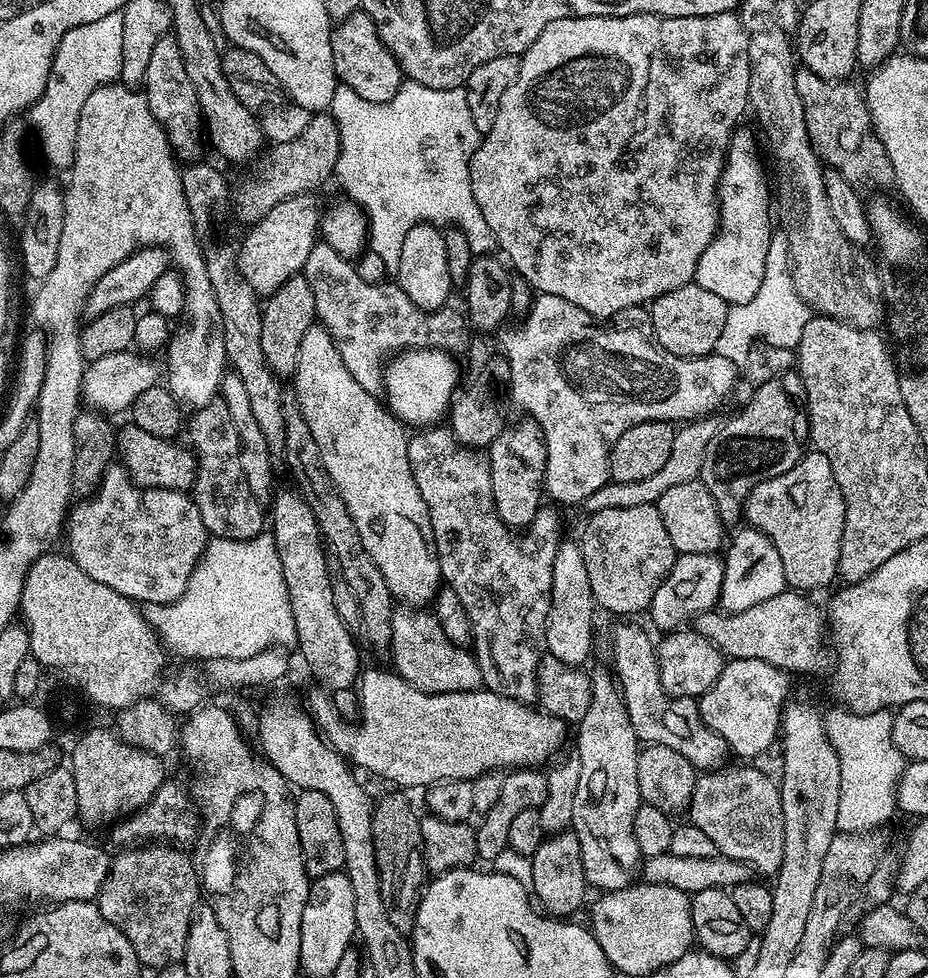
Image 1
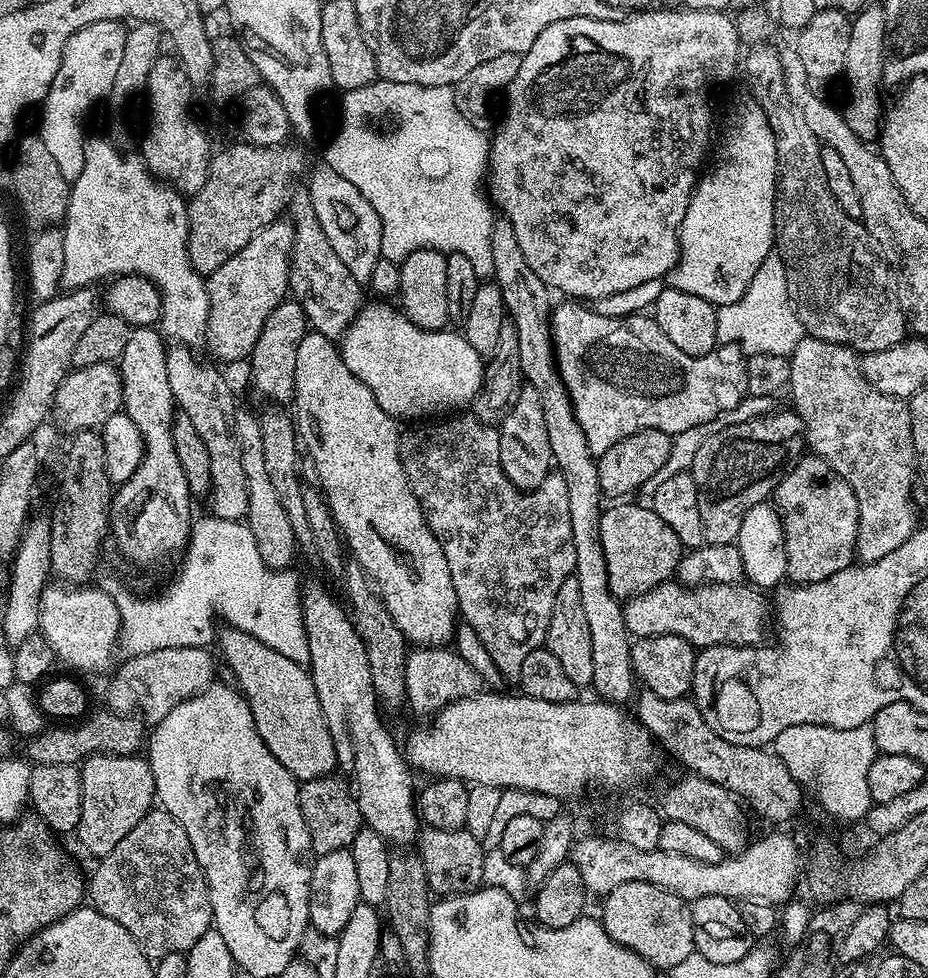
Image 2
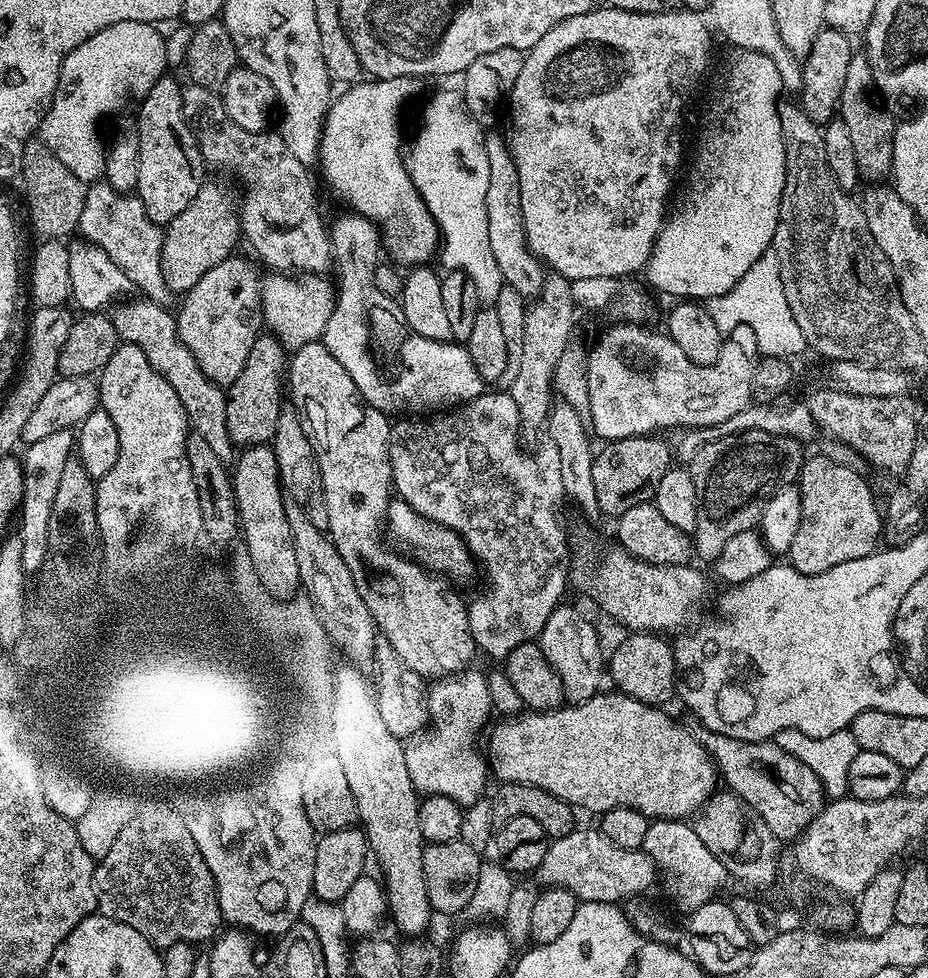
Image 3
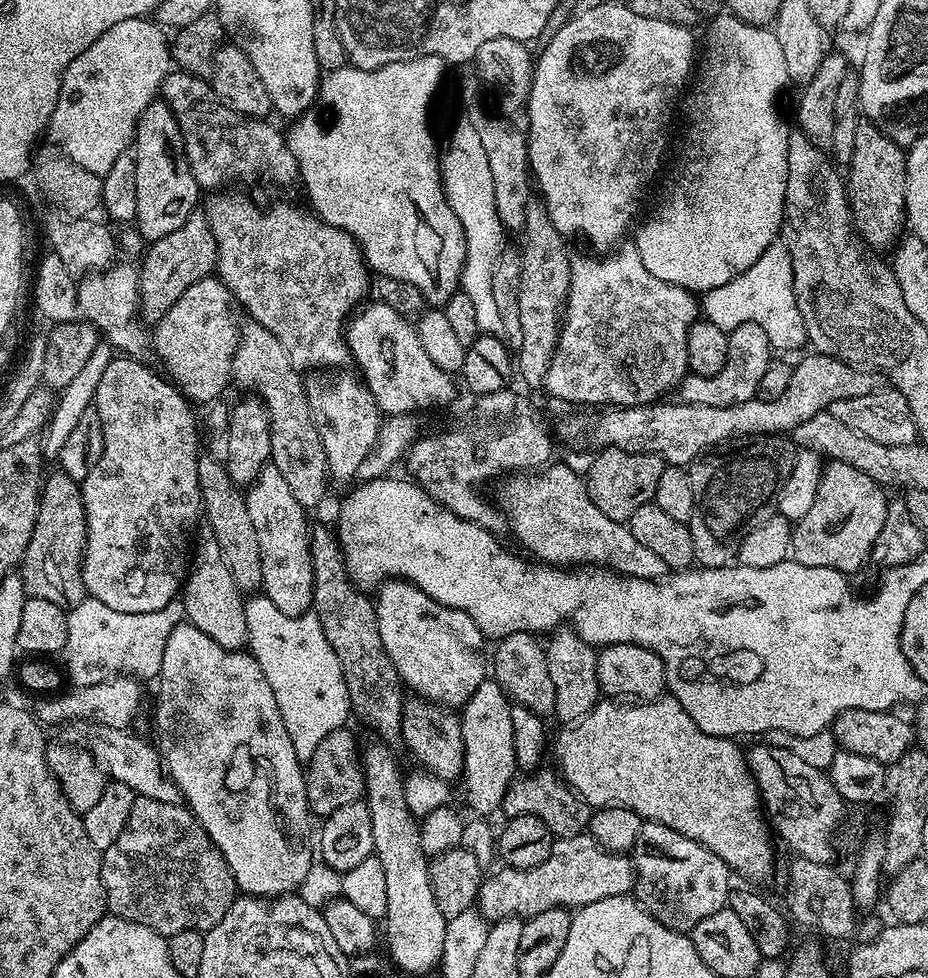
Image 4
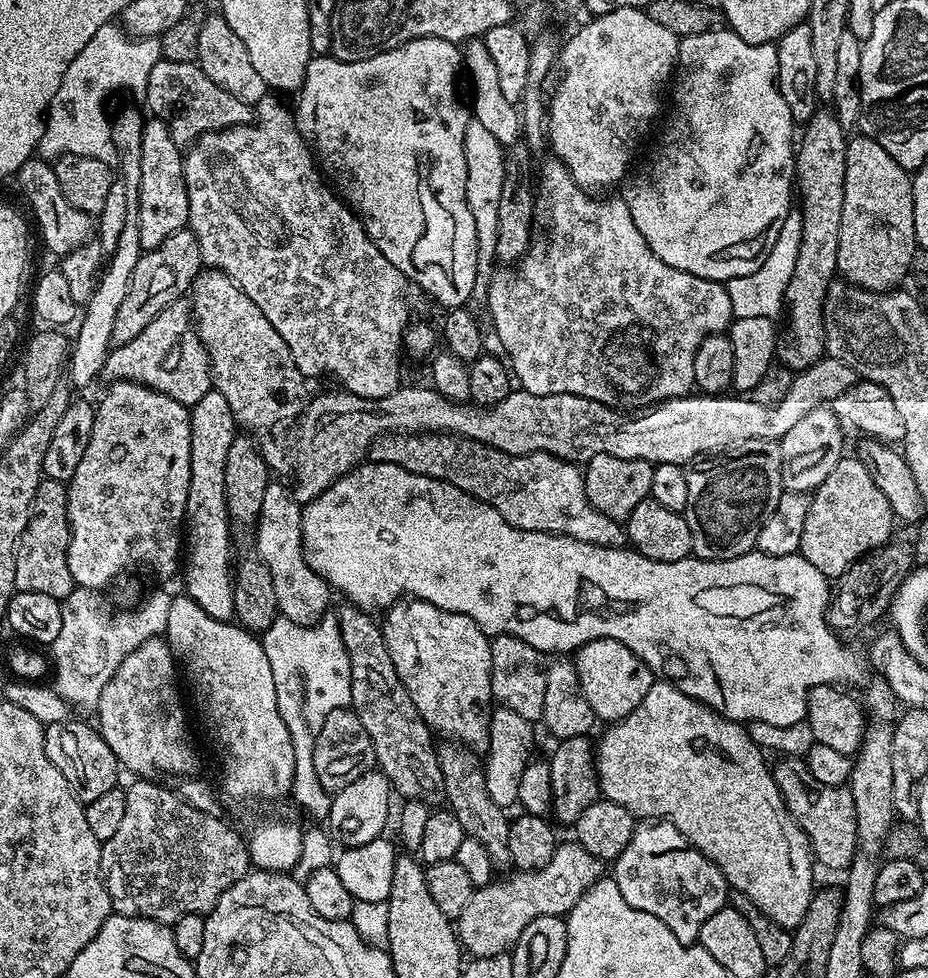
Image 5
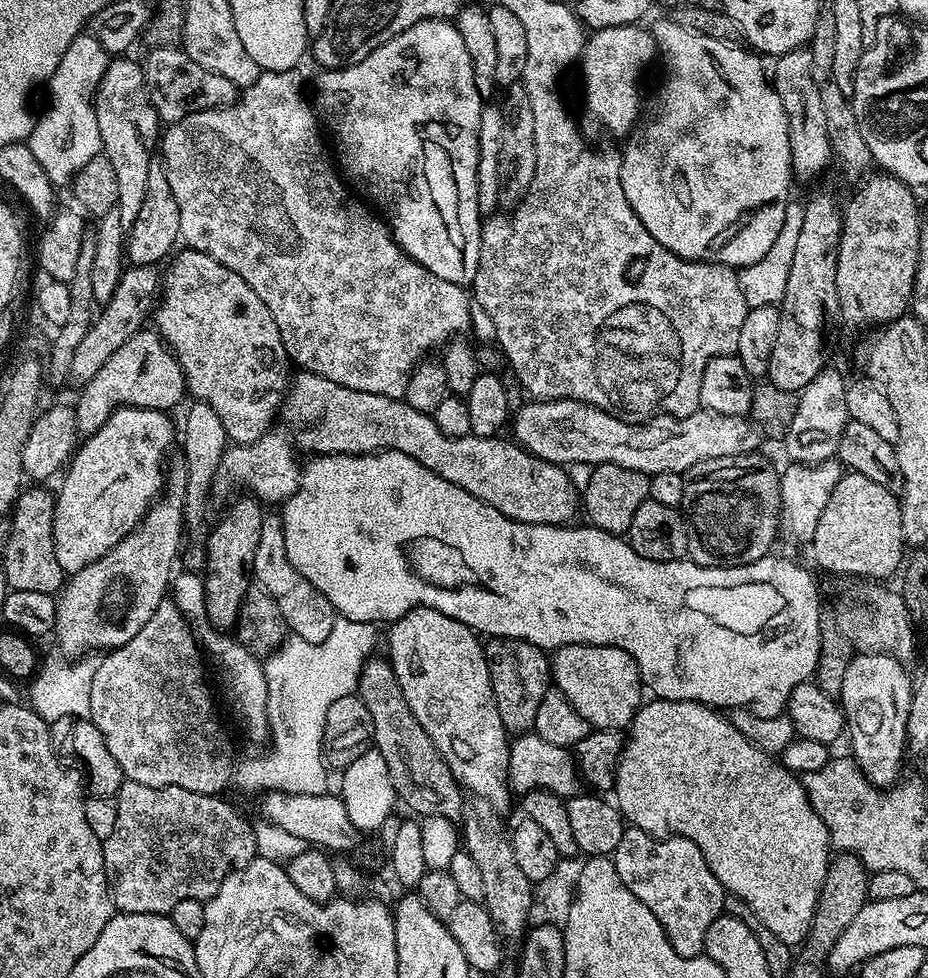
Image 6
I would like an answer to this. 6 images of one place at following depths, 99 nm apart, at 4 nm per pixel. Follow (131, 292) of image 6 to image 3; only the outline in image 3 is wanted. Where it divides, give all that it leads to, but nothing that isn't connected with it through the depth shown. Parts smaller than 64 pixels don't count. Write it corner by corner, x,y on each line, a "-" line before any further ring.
206,182
194,194
194,202
178,214
164,228
164,246
162,248
162,274
166,278
166,286
174,294
188,292
218,262
233,255
236,243
241,243
240,214
237,201
220,184

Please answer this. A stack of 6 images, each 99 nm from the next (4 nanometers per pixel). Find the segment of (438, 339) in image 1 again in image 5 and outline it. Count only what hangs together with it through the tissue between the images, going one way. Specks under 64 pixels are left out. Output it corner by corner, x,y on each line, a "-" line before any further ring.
161,59
150,70
150,78
143,99
148,99
148,108
155,119
168,124
174,142
181,146
195,144
199,136
208,132
221,132
224,128
233,128
239,124
250,124
254,120
253,105
238,102
234,94
228,94
218,86
218,82
210,82
199,64
193,62
170,62

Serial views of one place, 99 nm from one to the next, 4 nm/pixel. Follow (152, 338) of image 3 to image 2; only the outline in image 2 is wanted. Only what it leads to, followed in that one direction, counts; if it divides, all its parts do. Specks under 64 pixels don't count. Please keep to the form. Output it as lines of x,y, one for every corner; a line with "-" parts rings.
172,346
167,349
166,374
170,378
170,390
176,400
179,411
190,418
194,430
202,438
202,443
206,445
206,451
210,454
210,486
212,487
206,497
209,504
211,515
222,518
223,520
243,521
248,514
248,495
246,494
246,474
242,470
242,454
236,441
236,396
232,393
232,388
228,385
228,380
216,368
211,368
208,364
199,364
192,357
193,349
188,346

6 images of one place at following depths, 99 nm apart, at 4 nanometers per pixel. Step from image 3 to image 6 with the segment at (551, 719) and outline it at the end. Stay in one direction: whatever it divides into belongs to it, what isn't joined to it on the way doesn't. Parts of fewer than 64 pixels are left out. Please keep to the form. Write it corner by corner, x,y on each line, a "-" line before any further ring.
652,698
641,703
640,709
636,711
636,717
631,722
626,732
624,749
620,755
620,761
616,767
616,782
614,785
614,803
620,810
621,816
629,825
642,829
643,832
660,834
664,824
669,829
669,833
677,836
685,836
692,840
698,850
702,850
702,858
706,858
706,866
718,878
718,882
723,886
725,893
729,896
736,896
758,918
762,921
762,926
767,926
772,933
778,934
782,942
789,946
796,946
803,941
808,934
808,927
814,918
814,906
818,902
818,894
822,890
822,882
826,878
828,861
830,859
830,841
828,831
824,823
818,818
816,811
812,809
812,804
808,800
808,792
805,791
801,777
789,768
785,768
779,759
773,758
769,753
753,746
742,733
734,727
731,719
723,711
709,708
707,704
700,704
697,700
661,700

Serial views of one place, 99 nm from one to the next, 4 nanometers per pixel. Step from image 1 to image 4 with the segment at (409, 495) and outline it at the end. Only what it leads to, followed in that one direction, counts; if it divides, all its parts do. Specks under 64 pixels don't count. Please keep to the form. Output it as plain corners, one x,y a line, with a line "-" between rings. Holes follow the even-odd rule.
324,370
319,374
307,377
306,387
308,389
308,409
312,420
320,428
320,441
324,447
324,457
328,463
328,475
333,481
344,480
356,472
356,456
364,456
368,451
375,449
378,444
382,413
377,408
374,398
368,389
355,375
347,376
344,370
-
395,578
379,585
374,603
382,646
401,681
434,704
463,706
486,678
486,640
468,613
442,606
416,584

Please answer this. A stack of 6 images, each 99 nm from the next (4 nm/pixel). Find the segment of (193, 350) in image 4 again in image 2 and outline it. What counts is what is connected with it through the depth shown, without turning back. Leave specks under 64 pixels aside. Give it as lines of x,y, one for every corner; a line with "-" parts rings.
278,218
266,226
234,258
207,276
208,297
212,312
208,315
206,345
220,360
240,360
251,357
254,342
262,334
262,326
274,310
289,295
288,275
292,265
294,230
291,219

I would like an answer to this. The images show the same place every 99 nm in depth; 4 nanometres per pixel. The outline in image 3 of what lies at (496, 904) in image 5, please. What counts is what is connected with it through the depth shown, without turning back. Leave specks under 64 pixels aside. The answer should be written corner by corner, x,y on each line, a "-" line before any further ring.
573,830
565,836
555,837
546,850
546,858
538,869
539,883
554,888
565,888
575,894
577,901
620,904
639,892
644,892
652,883
657,883
658,869
648,853
635,848
626,850
614,846
598,830
580,832

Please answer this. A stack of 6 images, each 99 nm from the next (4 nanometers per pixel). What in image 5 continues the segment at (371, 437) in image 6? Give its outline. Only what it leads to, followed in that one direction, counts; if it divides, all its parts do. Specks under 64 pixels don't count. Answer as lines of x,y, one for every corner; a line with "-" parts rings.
389,432
372,443
367,459
374,464
397,464
408,472
458,486
475,500
494,506
515,528
569,536
607,548
623,545
626,540
625,529
617,521
594,510
590,498
586,498
584,473
571,460
545,452
532,452
529,456
506,454
446,432

